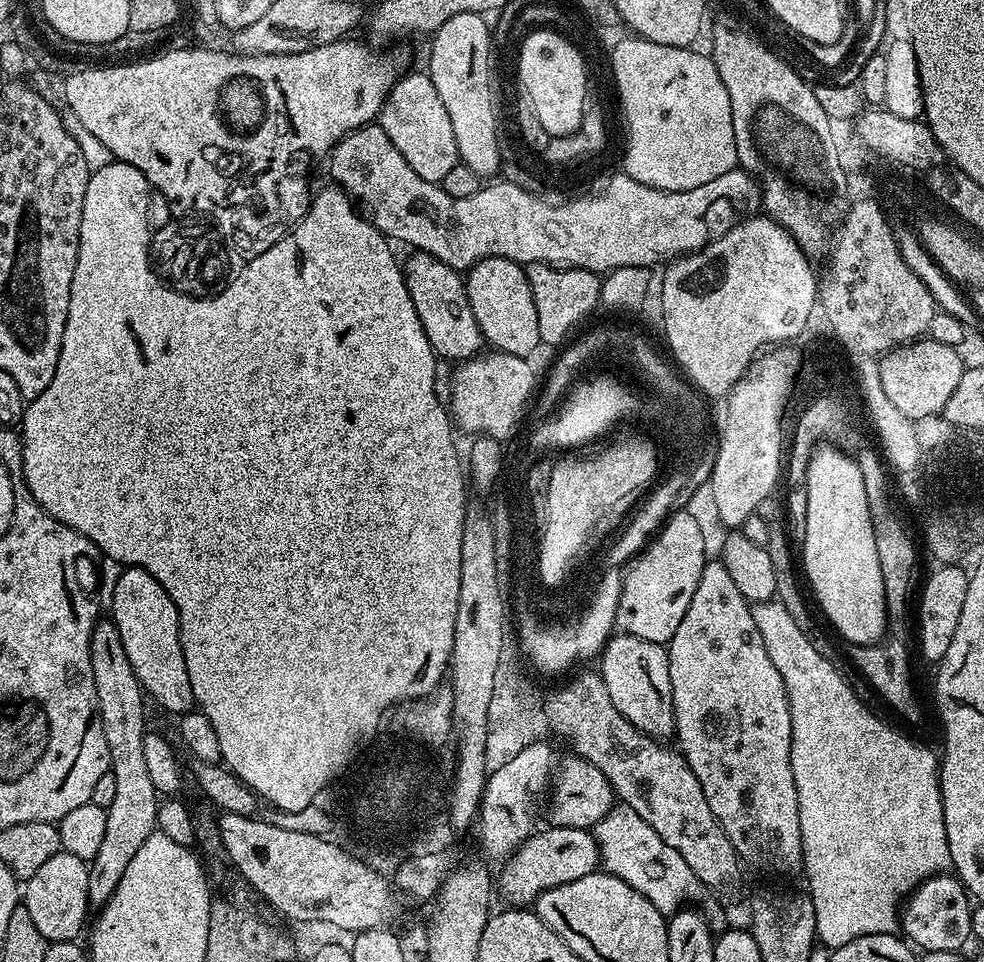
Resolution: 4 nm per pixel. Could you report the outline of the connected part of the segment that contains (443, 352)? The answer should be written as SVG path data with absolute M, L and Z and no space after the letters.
M413 251L406 264L408 293L416 307L418 318L424 327L426 338L437 357L455 362L467 362L477 355L480 347L485 347L484 335L480 333L474 310L468 301L468 290L461 273L446 266L438 258L425 252Z

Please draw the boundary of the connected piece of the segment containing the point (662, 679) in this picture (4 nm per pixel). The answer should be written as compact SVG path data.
M616 634L604 645L598 656L598 671L606 682L610 702L638 730L653 738L668 738L675 733L674 702L671 696L670 666L663 644L646 642L646 638L634 638Z

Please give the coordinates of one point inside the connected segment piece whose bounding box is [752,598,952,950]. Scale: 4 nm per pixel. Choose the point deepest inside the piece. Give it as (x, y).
(870, 813)

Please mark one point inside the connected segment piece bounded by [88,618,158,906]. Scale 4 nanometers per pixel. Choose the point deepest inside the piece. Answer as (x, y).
(131, 818)

